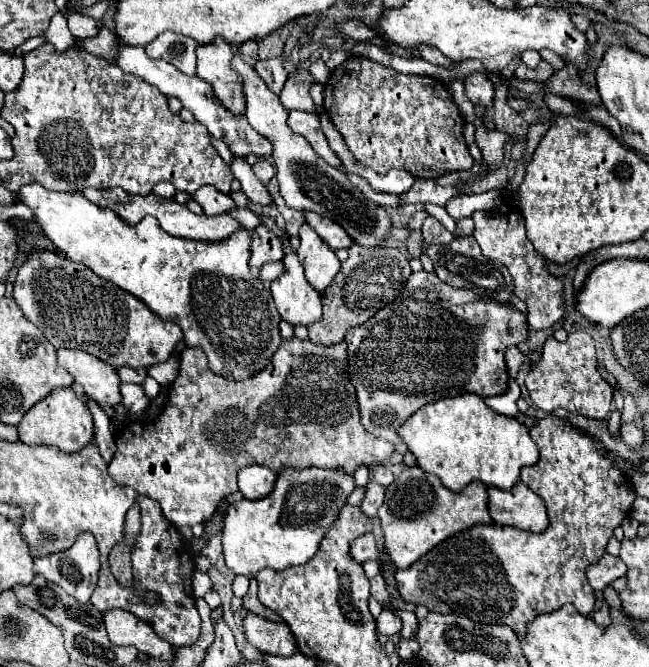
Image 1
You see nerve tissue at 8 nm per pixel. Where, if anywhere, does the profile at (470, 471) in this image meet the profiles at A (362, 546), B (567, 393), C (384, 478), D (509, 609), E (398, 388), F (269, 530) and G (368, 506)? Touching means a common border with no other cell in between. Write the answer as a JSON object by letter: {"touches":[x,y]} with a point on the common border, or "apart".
{"A":"apart","B":"apart","C":"apart","D":{"touches":[538,453]},"E":{"touches":[433,403]},"F":"apart","G":"apart"}

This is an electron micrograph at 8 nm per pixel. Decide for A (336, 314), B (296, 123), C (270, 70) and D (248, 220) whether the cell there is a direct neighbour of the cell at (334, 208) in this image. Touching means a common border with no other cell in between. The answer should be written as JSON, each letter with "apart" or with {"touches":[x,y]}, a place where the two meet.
{"A":{"touches":[365,245]},"B":{"touches":[309,144]},"C":{"touches":[263,80]},"D":"apart"}

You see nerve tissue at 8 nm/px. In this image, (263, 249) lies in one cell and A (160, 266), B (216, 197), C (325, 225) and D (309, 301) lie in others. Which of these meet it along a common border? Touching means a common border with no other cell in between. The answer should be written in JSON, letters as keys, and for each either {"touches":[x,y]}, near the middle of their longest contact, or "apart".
{"A":{"touches":[250,256]},"B":"apart","C":"apart","D":{"touches":[277,238]}}

